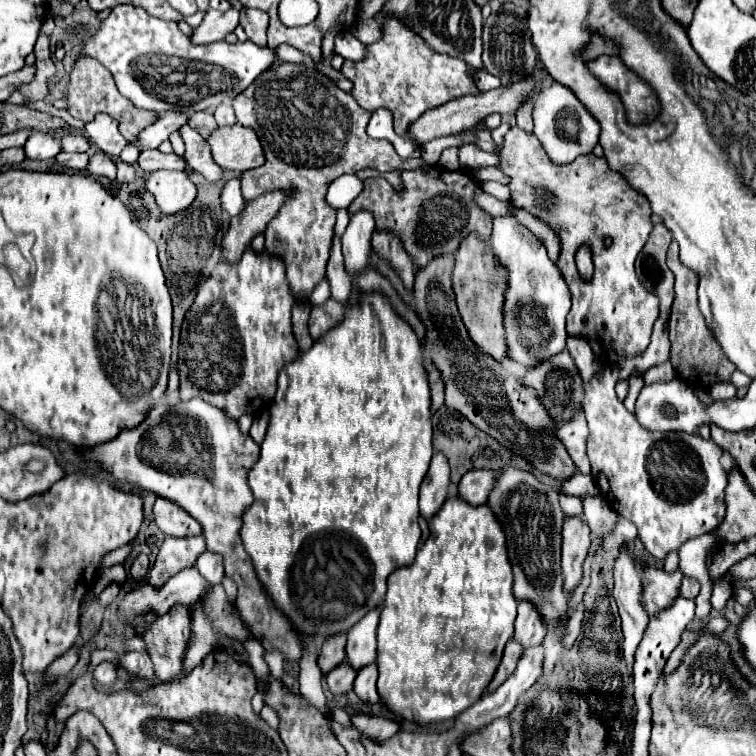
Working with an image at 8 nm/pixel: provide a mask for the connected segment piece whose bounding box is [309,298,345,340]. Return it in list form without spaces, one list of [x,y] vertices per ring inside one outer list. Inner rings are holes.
[[[329,298],[325,304],[321,304],[319,308],[311,308],[311,318],[309,318],[309,332],[313,340],[319,340],[319,336],[323,336],[323,332],[329,332],[339,320],[335,314],[335,306],[345,306],[333,298]]]

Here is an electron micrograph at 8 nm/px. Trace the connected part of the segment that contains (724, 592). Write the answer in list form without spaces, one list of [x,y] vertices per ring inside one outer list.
[[[717,580],[713,586],[713,594],[711,594],[713,610],[723,610],[729,596],[731,596],[731,584],[727,580]]]

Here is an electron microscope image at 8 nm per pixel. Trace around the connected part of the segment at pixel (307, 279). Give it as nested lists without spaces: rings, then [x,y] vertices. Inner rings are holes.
[[[311,62],[305,64],[275,64],[275,68],[269,68],[247,88],[247,92],[241,92],[233,100],[233,108],[237,114],[237,122],[253,128],[255,134],[261,140],[261,146],[265,150],[265,164],[247,170],[241,176],[241,190],[245,202],[255,200],[261,194],[267,192],[293,192],[291,200],[283,204],[283,210],[277,212],[277,216],[267,224],[265,230],[265,250],[279,256],[285,262],[285,272],[289,280],[291,294],[299,302],[309,302],[311,292],[323,280],[325,276],[325,266],[329,260],[329,250],[331,250],[331,240],[333,240],[333,226],[335,226],[335,208],[325,200],[329,184],[339,178],[341,174],[355,174],[357,170],[363,168],[375,168],[379,172],[405,172],[419,168],[421,172],[427,172],[427,168],[433,168],[433,164],[425,162],[423,158],[401,158],[393,144],[387,140],[373,140],[365,134],[365,126],[371,118],[369,112],[357,106],[351,94],[339,90],[325,74],[317,72]]]

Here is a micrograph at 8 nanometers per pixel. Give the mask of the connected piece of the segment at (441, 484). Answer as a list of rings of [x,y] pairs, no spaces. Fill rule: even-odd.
[[[433,452],[431,458],[431,466],[427,476],[423,478],[421,484],[421,492],[419,492],[419,506],[421,506],[421,514],[429,520],[447,500],[447,488],[451,484],[451,468],[447,462],[447,456],[443,456],[443,452]]]

